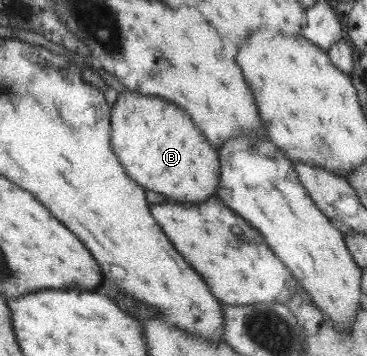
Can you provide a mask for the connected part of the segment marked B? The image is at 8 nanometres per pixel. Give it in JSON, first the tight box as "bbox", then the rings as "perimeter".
{"bbox":[110,92,218,204],"perimeter":[[[118,92],[110,106],[110,148],[126,174],[144,190],[168,196],[178,204],[198,204],[215,196],[218,184],[218,158],[216,152],[206,144],[202,134],[190,122],[190,116],[172,106],[172,103],[158,100],[154,96],[140,96],[136,92]]]}

